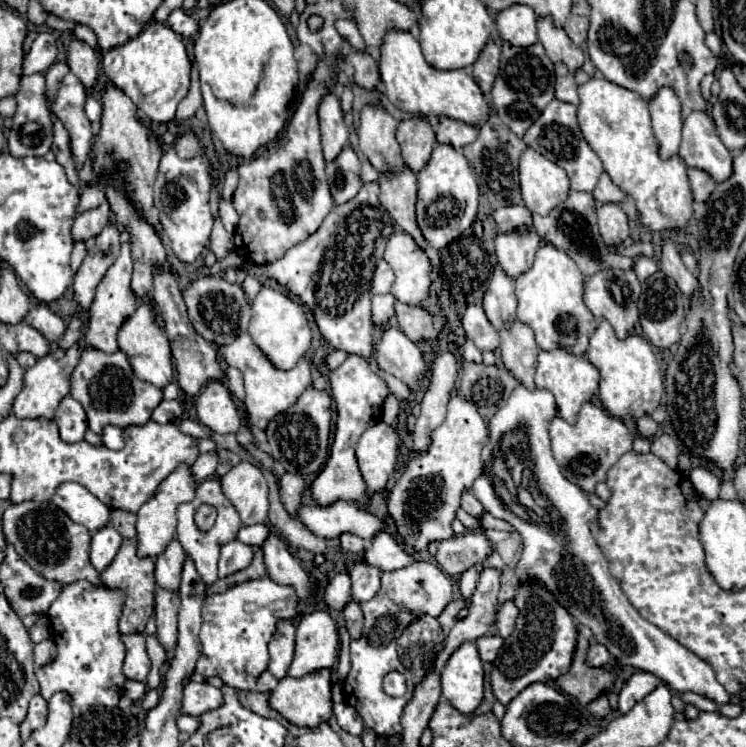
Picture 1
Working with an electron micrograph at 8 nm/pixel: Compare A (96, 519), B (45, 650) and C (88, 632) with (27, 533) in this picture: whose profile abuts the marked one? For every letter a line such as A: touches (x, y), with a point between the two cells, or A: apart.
A: touches (69, 516)
B: apart
C: touches (82, 580)

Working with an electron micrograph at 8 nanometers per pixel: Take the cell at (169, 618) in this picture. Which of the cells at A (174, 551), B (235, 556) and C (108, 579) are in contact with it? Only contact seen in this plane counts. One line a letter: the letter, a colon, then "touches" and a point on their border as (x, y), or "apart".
A: touches (167, 589)
B: apart
C: touches (154, 600)

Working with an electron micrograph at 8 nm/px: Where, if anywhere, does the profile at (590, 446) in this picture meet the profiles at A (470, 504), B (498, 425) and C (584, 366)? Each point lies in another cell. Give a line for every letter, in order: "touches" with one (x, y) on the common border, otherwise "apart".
A: apart
B: touches (557, 462)
C: touches (577, 414)

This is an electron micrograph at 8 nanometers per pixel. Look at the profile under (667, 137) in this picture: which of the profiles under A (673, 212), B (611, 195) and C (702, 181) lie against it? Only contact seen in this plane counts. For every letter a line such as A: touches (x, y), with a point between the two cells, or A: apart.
A: touches (655, 138)
B: apart
C: apart

